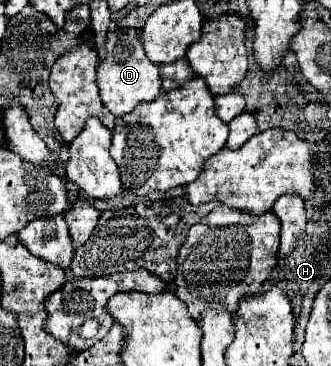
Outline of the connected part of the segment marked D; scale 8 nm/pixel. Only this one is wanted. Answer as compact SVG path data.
M118 28L114 32L108 32L106 36L106 58L98 66L98 88L102 104L114 114L124 116L134 110L140 102L152 102L156 100L156 94L162 90L162 80L156 64L150 64L146 58L146 52L142 48L138 30L134 28Z

